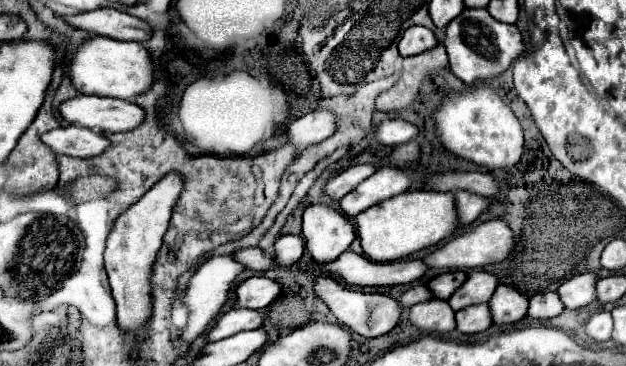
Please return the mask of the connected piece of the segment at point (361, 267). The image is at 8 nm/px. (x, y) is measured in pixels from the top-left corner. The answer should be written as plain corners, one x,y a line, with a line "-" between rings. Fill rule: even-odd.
350,250
344,252
342,258
324,264
324,268
338,274
344,282
358,286
410,284
420,280
428,270
428,266
422,260
396,260
380,264

